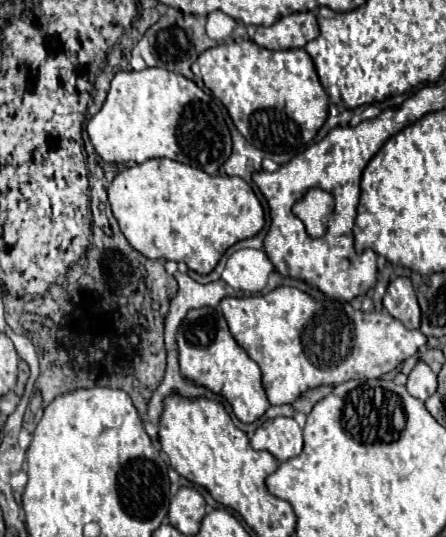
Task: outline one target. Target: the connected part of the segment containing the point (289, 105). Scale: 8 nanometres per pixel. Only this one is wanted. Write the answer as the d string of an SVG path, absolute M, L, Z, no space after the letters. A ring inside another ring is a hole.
M246 39L240 43L228 41L224 45L204 51L204 55L200 55L192 64L191 70L195 76L204 81L204 85L212 91L214 97L222 99L236 129L242 133L242 137L250 145L254 145L260 151L268 151L276 155L280 153L298 155L316 137L318 129L324 125L328 117L328 103L330 103L328 93L320 85L312 57L304 49L268 51L256 45L252 39Z

